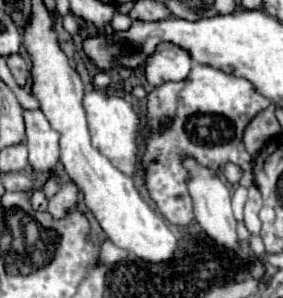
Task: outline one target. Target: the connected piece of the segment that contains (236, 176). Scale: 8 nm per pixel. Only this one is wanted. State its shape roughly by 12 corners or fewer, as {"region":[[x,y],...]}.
{"region":[[235,163],[223,167],[229,183],[237,185],[241,179],[241,167]]}

